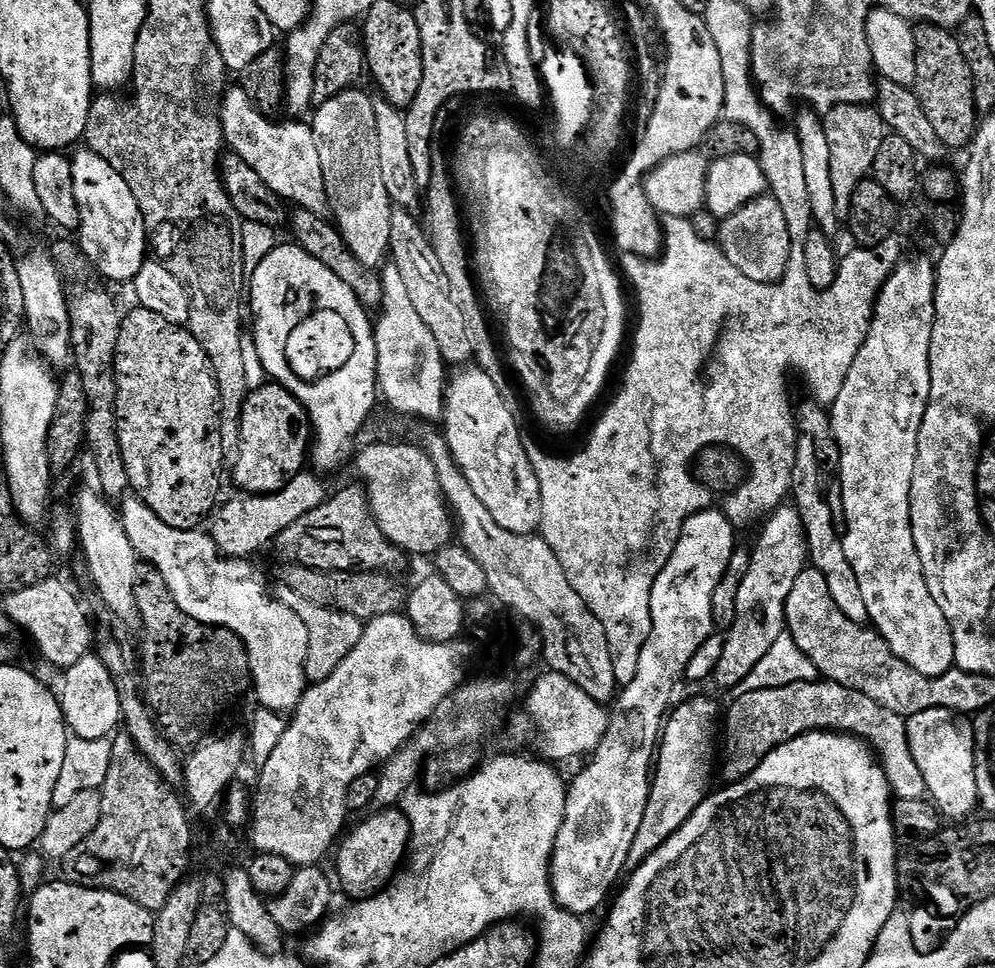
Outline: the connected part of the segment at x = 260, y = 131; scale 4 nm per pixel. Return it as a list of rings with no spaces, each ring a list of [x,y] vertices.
[[[239,86],[231,88],[223,93],[218,104],[220,125],[224,131],[227,147],[238,158],[242,158],[242,162],[246,162],[246,166],[250,166],[254,174],[258,174],[258,178],[262,178],[262,182],[266,182],[266,186],[270,186],[270,190],[274,190],[274,194],[278,194],[281,200],[285,202],[293,200],[296,208],[305,208],[314,214],[324,216],[329,211],[328,195],[322,174],[322,162],[318,162],[318,142],[314,142],[311,123],[275,124],[277,122],[275,119],[264,116],[256,109],[243,88]]]

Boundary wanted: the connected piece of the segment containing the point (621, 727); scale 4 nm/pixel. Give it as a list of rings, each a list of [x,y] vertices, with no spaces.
[[[697,510],[681,523],[674,554],[670,554],[670,562],[666,562],[662,574],[658,574],[654,582],[650,598],[652,629],[636,656],[636,669],[633,670],[628,685],[619,689],[611,705],[606,738],[602,738],[596,751],[585,763],[589,764],[567,785],[566,814],[558,830],[556,848],[552,852],[552,892],[556,896],[556,903],[575,916],[587,917],[587,912],[603,906],[604,899],[606,904],[617,887],[616,879],[619,878],[620,871],[625,871],[628,865],[630,846],[634,846],[634,834],[638,834],[638,826],[642,826],[642,814],[646,814],[648,790],[664,721],[674,704],[672,691],[680,679],[685,679],[690,658],[694,658],[694,654],[698,654],[698,650],[702,650],[702,646],[714,635],[714,590],[718,587],[718,582],[722,582],[722,574],[730,558],[738,551],[736,536],[737,529],[732,527],[720,510]]]

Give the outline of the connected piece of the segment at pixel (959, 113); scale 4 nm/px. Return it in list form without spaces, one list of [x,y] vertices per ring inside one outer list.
[[[917,23],[916,57],[918,58],[918,74],[914,91],[922,102],[922,110],[926,110],[926,118],[930,118],[938,138],[942,138],[949,150],[967,149],[971,145],[978,127],[978,113],[974,98],[974,82],[970,74],[970,66],[966,66],[966,58],[962,58],[962,50],[958,50],[955,35],[949,29],[939,28],[937,24]]]

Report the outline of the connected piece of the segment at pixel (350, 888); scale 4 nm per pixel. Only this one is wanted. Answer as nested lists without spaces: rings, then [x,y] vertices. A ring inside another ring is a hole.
[[[399,807],[385,808],[383,810],[373,811],[371,815],[372,814],[373,816],[370,817],[369,820],[362,821],[361,824],[358,825],[357,828],[354,829],[352,833],[350,833],[351,831],[349,831],[347,835],[345,835],[343,839],[339,841],[338,851],[335,853],[335,856],[337,855],[336,856],[337,877],[335,876],[335,879],[338,881],[338,884],[339,884],[338,879],[340,879],[340,884],[342,887],[344,887],[345,894],[348,895],[347,899],[352,902],[355,902],[357,900],[370,900],[372,899],[373,896],[381,895],[381,893],[383,893],[385,889],[387,889],[388,885],[391,884],[393,880],[397,879],[398,873],[401,871],[402,865],[405,863],[406,857],[410,851],[410,845],[412,842],[412,831],[410,830],[410,822],[406,818],[406,814],[404,813],[403,810],[401,810]]]

